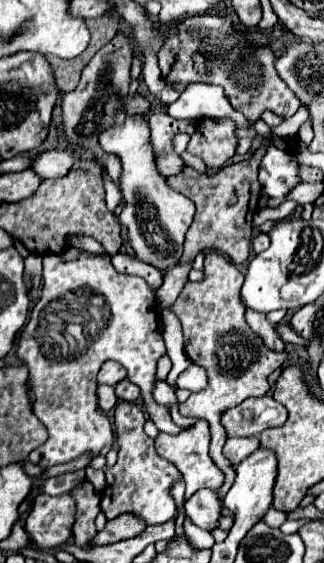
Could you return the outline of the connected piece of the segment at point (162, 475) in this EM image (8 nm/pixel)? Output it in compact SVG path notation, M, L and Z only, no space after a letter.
M118 403L114 409L114 427L116 427L116 437L118 437L118 461L114 463L114 467L104 467L104 475L106 475L106 489L102 493L102 511L108 519L114 519L122 513L136 513L140 515L148 525L158 525L158 523L166 523L170 519L174 519L176 515L176 503L172 497L172 485L176 481L182 479L182 473L178 473L178 469L174 465L170 465L170 461L162 461L162 457L158 457L158 453L154 453L154 439L148 437L144 433L144 411L142 407L138 407L136 403Z

